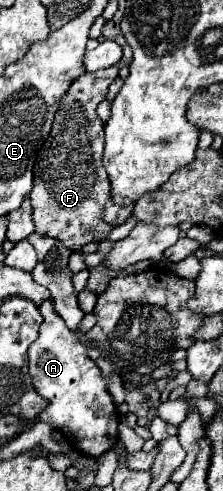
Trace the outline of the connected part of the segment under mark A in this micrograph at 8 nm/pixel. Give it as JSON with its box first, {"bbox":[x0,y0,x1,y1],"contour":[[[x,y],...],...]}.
{"bbox":[29,300,117,458],"contour":[[[53,300],[41,302],[39,312],[43,324],[39,326],[39,338],[29,346],[29,374],[35,390],[51,402],[49,408],[41,412],[39,420],[49,422],[55,430],[63,432],[71,448],[97,458],[117,444],[117,406],[107,392],[107,384],[101,378],[97,364],[87,356],[87,346],[53,310]]]}

